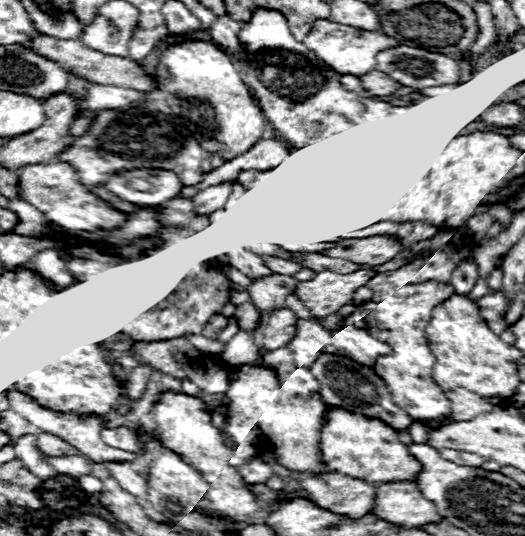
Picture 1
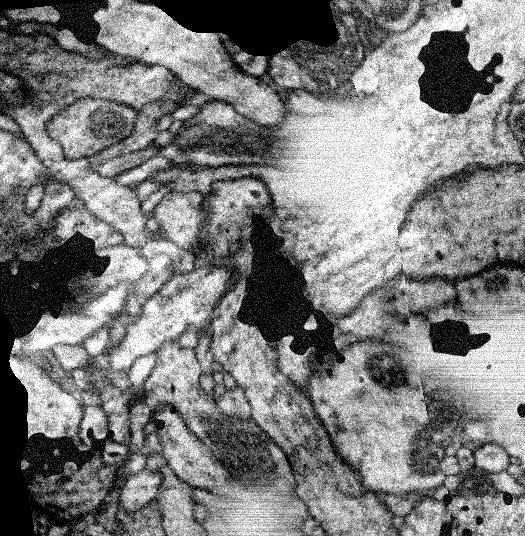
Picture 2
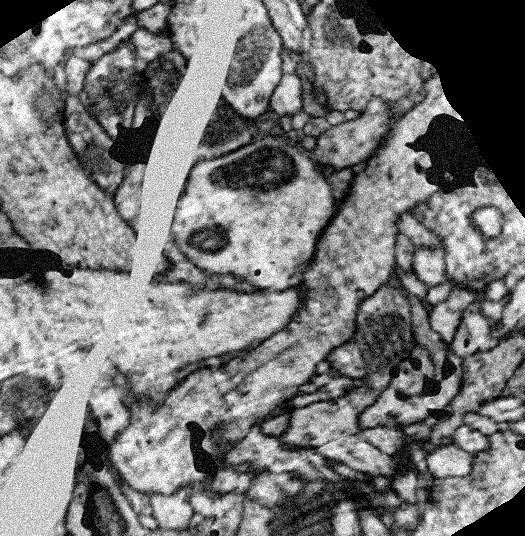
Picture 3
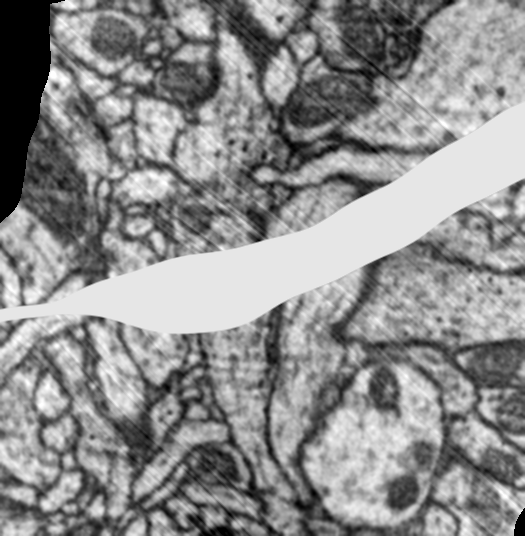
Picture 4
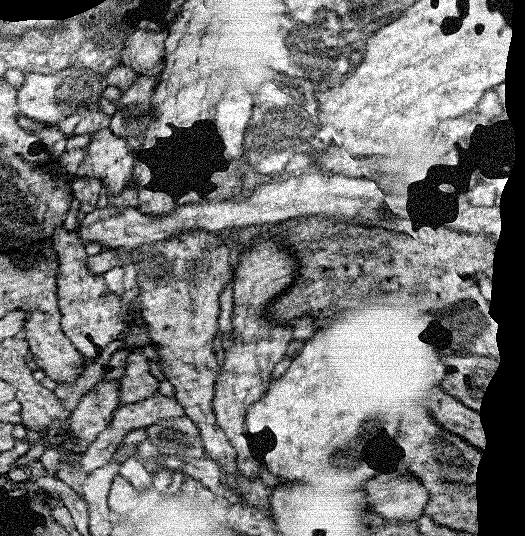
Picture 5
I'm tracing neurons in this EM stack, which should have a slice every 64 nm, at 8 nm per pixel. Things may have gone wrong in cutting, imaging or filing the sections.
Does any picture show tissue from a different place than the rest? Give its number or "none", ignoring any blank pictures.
1

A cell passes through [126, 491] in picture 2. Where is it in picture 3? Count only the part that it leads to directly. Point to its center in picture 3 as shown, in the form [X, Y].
[500, 408]

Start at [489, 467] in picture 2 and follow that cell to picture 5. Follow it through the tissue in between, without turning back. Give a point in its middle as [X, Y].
[395, 497]

